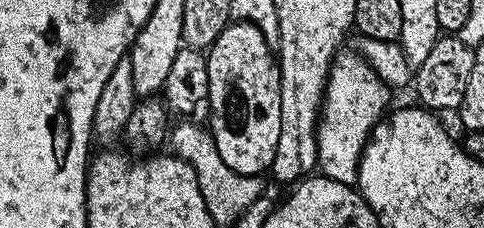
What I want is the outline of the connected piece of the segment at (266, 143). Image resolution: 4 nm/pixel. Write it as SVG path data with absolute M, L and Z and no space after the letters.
M232 21L213 41L206 52L209 89L206 106L211 107L209 130L221 153L221 161L229 165L238 175L262 176L277 153L277 137L281 137L281 85L279 84L279 64L269 44L268 36L250 22Z

